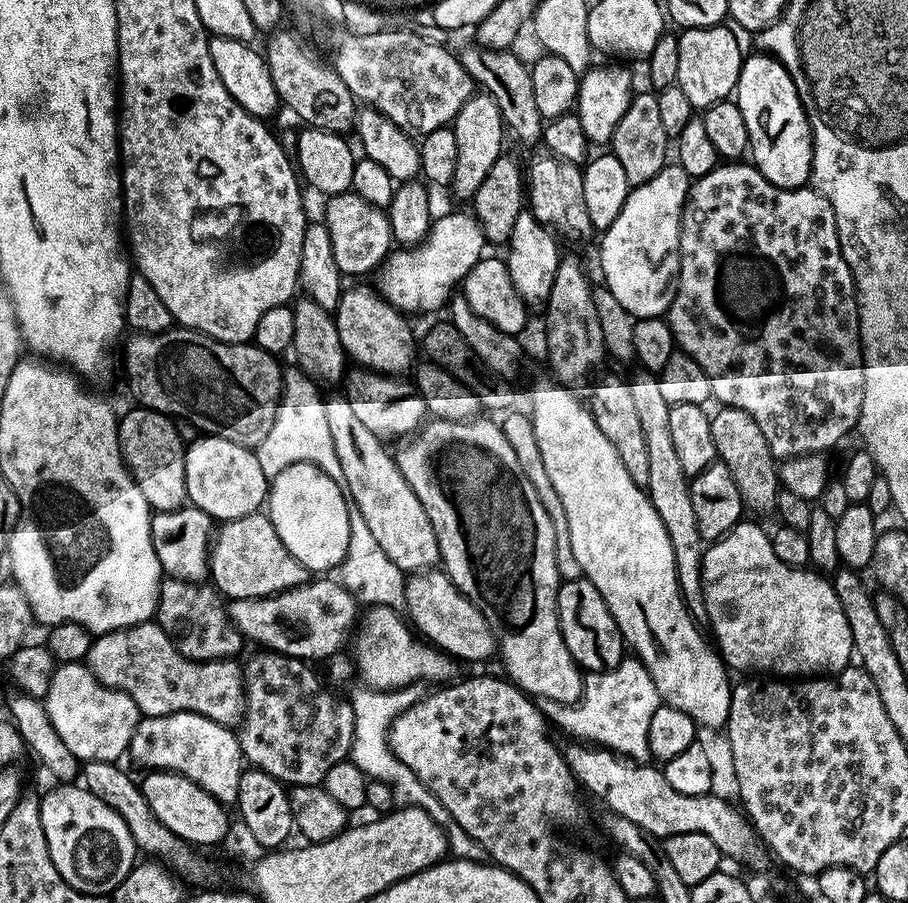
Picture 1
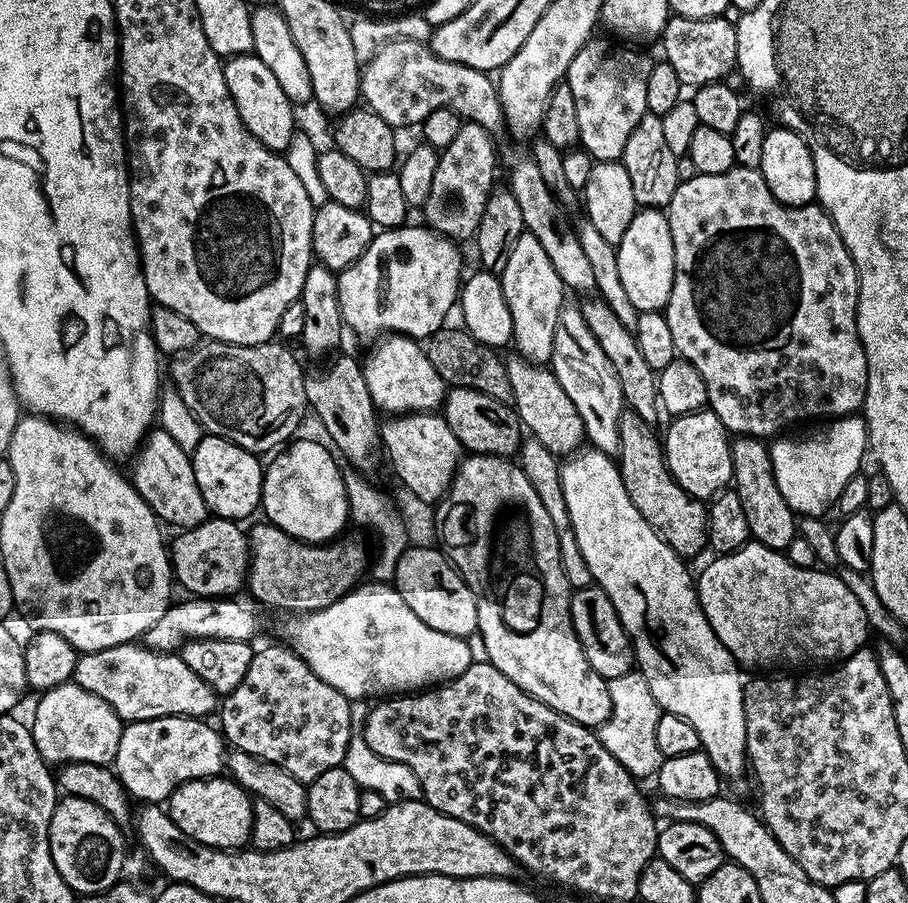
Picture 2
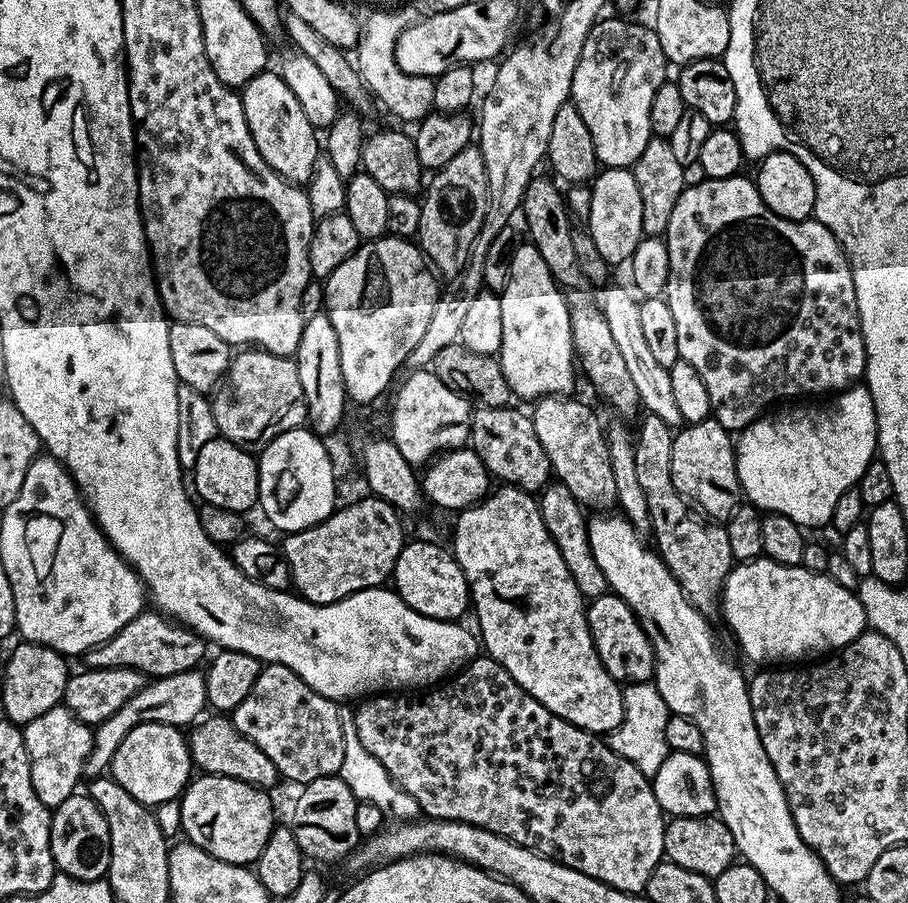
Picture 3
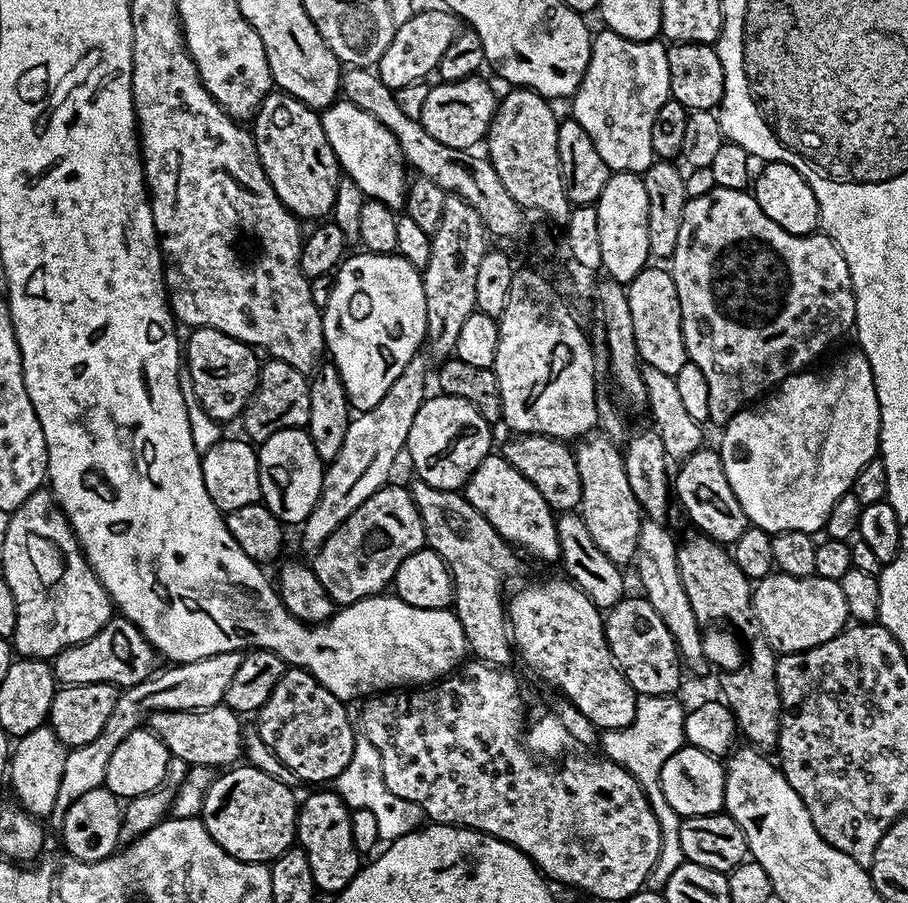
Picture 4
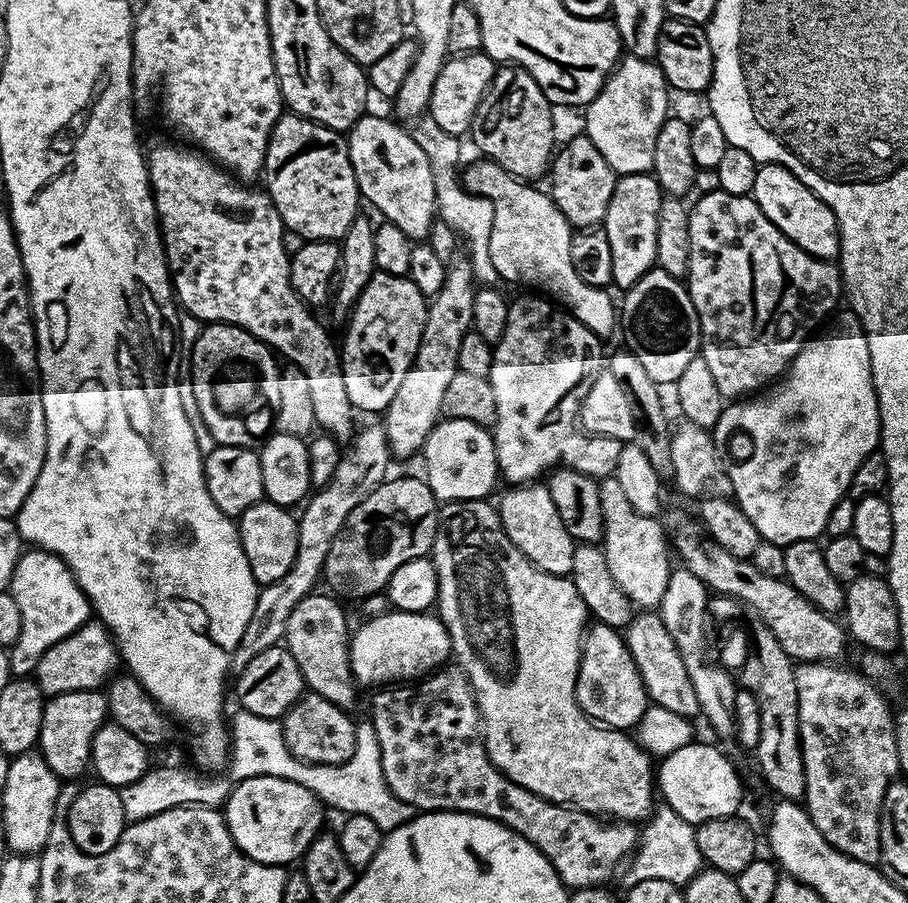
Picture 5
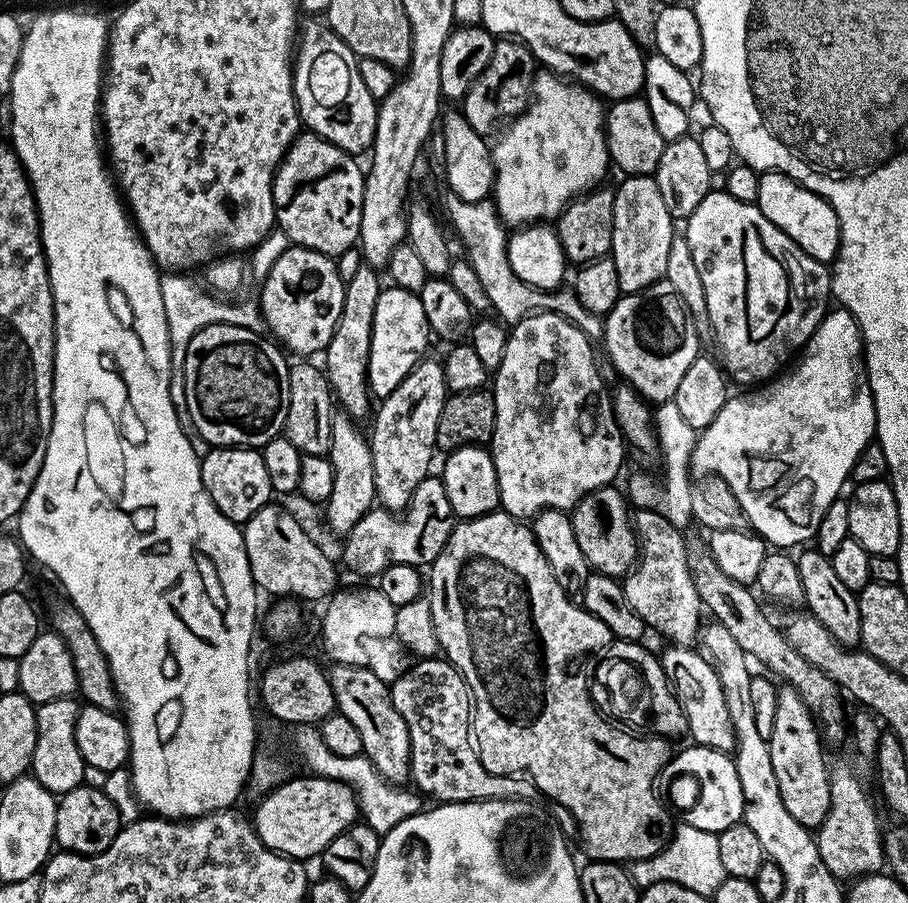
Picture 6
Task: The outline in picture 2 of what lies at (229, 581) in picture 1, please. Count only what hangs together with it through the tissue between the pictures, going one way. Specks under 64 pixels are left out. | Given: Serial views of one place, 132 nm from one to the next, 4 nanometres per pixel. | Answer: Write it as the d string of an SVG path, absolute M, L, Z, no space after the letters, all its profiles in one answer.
M269 522L254 525L248 537L250 563L247 591L252 591L257 605L281 608L284 614L317 612L338 602L361 583L360 575L363 572L365 574L370 560L358 541L344 539L329 543L308 543L284 533L277 525Z

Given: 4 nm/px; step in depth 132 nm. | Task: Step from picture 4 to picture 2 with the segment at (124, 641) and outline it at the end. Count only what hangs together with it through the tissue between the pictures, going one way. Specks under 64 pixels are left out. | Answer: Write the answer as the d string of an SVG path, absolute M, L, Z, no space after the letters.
M184 598L179 602L173 603L146 630L142 637L142 643L145 648L155 652L179 653L181 648L188 640L194 639L233 639L234 642L255 641L256 631L260 624L256 621L255 607L247 608L244 604L239 604L236 598Z

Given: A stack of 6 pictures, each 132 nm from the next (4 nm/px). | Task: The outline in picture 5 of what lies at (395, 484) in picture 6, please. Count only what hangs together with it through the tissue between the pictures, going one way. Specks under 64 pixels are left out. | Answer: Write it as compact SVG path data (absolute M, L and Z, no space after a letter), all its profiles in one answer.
M463 255L447 261L442 290L431 297L428 306L416 357L412 359L410 370L406 370L406 378L402 378L402 383L398 385L398 394L394 394L390 406L382 413L388 451L393 457L412 456L415 452L417 455L423 449L430 430L434 430L441 419L442 393L458 370L458 349L462 338L466 338L472 327L474 310L472 262L467 255Z

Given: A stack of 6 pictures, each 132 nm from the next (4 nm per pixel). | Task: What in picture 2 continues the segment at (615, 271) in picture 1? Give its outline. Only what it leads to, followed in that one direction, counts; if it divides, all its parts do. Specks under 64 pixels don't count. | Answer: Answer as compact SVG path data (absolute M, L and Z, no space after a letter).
M640 208L630 226L626 226L626 234L622 234L619 244L616 245L616 253L622 286L625 287L626 294L637 313L667 309L670 290L674 286L674 238L670 238L667 215L659 208Z

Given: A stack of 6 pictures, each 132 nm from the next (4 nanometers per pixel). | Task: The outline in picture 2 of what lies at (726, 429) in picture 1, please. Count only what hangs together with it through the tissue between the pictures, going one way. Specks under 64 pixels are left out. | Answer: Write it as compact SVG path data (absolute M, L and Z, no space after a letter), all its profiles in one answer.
M737 435L731 441L732 446L732 484L738 498L742 498L742 511L750 526L752 540L775 552L787 553L790 542L794 542L797 533L797 513L782 498L778 482L774 482L772 463L768 453L769 445L763 439L754 436Z

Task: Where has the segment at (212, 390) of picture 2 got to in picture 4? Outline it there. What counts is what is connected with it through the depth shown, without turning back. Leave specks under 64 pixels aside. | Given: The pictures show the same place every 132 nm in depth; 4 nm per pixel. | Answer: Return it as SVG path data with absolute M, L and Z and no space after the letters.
M275 358L265 359L260 365L260 379L256 382L256 390L242 413L243 435L249 441L261 442L283 428L303 429L310 418L308 381L309 377L294 366Z

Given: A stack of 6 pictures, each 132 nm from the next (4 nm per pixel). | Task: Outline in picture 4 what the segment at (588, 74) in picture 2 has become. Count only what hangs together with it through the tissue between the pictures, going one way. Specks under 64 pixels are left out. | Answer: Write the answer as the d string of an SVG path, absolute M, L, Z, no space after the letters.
M601 31L592 37L590 62L576 95L571 97L570 116L590 134L590 142L594 142L609 170L643 174L654 162L650 146L654 114L672 94L668 48L659 39L631 41L621 34Z

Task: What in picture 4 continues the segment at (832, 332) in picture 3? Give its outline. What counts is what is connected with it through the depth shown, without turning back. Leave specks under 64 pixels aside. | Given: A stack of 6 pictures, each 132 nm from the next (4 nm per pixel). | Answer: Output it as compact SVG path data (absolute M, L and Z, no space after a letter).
M717 186L710 188L709 192L704 192L701 196L693 195L684 204L682 227L678 230L678 246L674 246L670 271L674 278L674 290L678 290L678 306L682 310L682 334L688 359L700 367L706 378L706 386L710 386L708 420L716 423L717 426L723 426L731 416L741 412L745 406L759 401L765 393L775 388L777 384L781 384L786 377L794 372L805 371L811 365L808 363L818 359L843 332L851 333L856 322L856 299L852 293L846 258L842 258L838 246L829 236L826 234L792 236L764 213L751 191Z

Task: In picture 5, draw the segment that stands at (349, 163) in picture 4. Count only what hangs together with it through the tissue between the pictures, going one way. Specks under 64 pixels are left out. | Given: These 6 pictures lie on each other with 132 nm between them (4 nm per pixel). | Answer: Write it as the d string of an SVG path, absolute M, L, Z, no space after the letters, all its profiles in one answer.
M365 114L348 129L350 166L356 175L361 197L367 203L369 200L387 223L398 226L398 230L413 242L424 242L428 239L432 221L437 219L434 174L430 174L430 162L426 162L426 153L418 142L414 142L411 131L392 120Z

